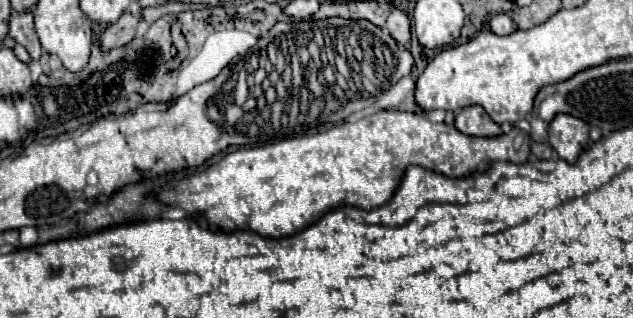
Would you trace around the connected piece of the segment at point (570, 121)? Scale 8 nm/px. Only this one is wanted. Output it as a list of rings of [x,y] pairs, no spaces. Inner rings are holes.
[[[557,114],[549,124],[549,144],[553,150],[573,164],[589,142],[589,124],[569,114]]]

